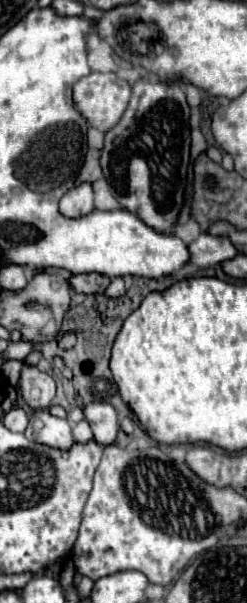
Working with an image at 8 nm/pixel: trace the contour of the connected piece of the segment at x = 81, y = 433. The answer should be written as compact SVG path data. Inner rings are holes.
M80 421L78 425L72 427L72 433L74 433L74 439L78 443L86 443L86 441L92 441L92 431L90 431L90 425L86 421Z

